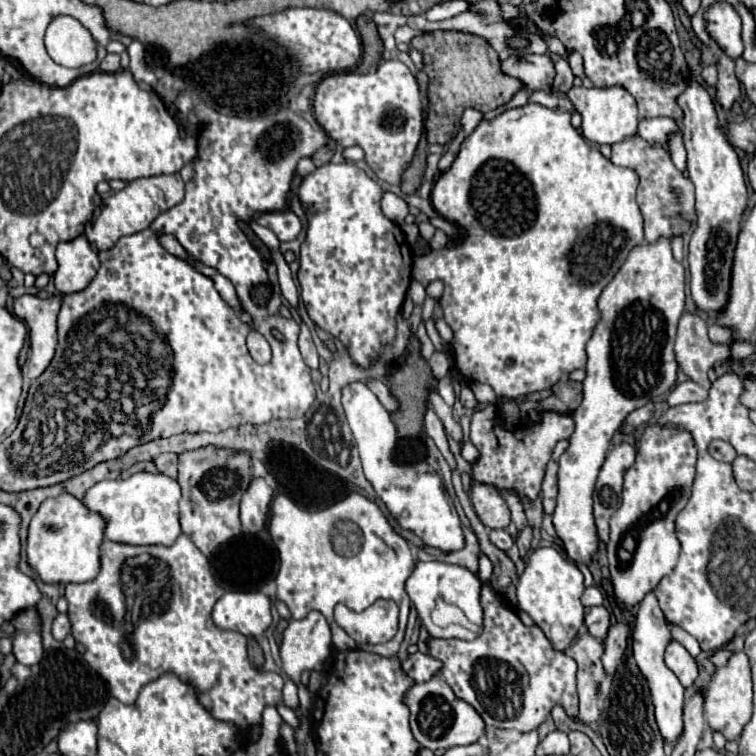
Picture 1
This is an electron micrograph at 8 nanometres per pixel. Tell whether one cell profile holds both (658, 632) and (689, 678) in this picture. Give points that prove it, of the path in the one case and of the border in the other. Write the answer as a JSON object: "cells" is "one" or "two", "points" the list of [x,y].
{"cells":"two","points":[[672,640],[667,645],[664,660],[667,667],[675,673],[680,684],[685,689]]}

